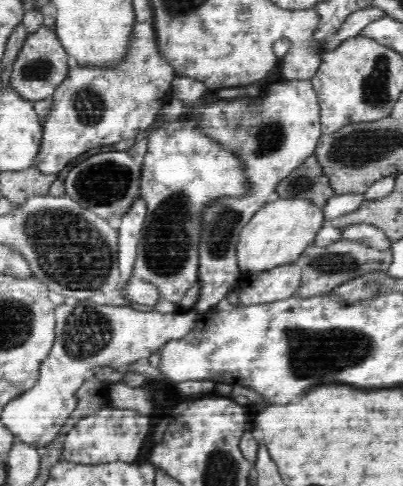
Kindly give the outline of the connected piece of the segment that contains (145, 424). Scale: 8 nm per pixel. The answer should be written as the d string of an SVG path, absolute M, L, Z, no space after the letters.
M112 406L100 409L98 413L78 419L78 423L62 438L61 459L72 463L98 465L110 462L134 463L144 447L144 441L152 433L151 416L142 415L133 409Z

